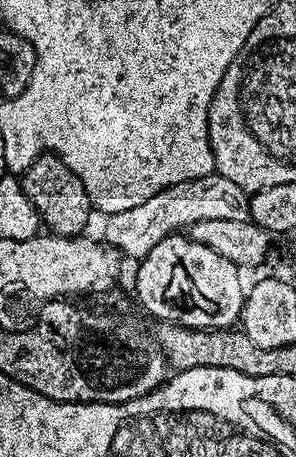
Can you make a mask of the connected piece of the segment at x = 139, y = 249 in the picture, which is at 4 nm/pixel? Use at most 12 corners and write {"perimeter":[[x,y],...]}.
{"perimeter":[[218,174],[107,216],[110,247],[138,262],[211,218],[250,220],[249,193]]}

